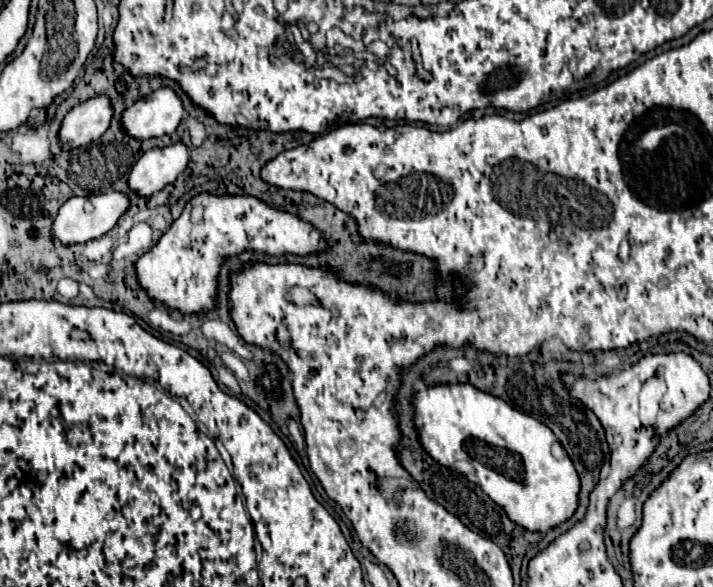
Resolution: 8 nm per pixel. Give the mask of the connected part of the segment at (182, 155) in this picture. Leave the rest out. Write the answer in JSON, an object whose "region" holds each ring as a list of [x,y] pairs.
{"region":[[[178,142],[174,146],[152,148],[144,152],[128,176],[128,188],[140,196],[150,198],[172,184],[188,164],[188,148]]]}

